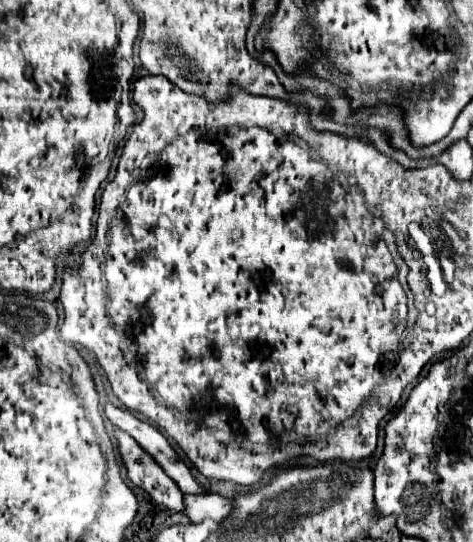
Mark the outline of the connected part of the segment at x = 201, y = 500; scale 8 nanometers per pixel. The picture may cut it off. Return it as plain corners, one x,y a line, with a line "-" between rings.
185,494
185,508
183,514
193,522
213,520
221,522
229,516
231,502
227,498
221,498
219,494

